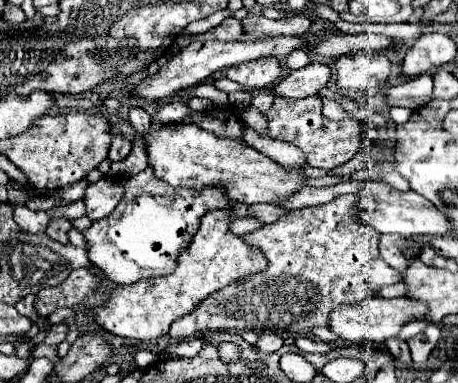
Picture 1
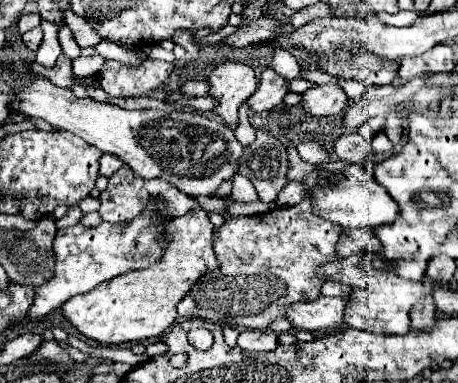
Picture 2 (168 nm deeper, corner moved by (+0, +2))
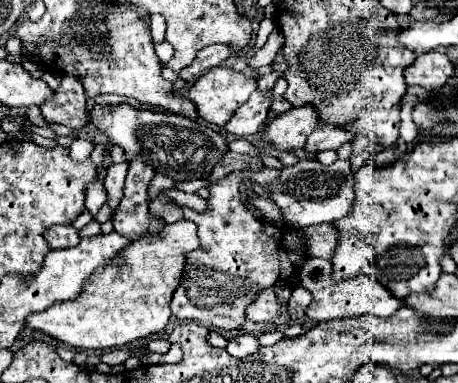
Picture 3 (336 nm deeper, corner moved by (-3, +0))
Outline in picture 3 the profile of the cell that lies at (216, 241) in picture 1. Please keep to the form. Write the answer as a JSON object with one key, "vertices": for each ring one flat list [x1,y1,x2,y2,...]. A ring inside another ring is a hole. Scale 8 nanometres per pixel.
{"vertices":[[178,220,154,236,144,236,130,242,120,256,110,264,100,266,76,300,56,302,44,312,30,314,24,326,40,330,42,334,64,342,76,350,102,350,120,348,144,336,164,330,170,320,170,300,176,284,180,284,180,270,188,250,200,246,196,224]]}

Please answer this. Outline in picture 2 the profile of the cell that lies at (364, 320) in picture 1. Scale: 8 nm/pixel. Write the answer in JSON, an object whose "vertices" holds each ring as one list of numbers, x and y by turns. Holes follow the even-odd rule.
{"vertices":[[321,296,313,302,297,302,289,306,287,320,297,328,297,330,307,330,307,332,337,332,345,328,345,308,347,308,347,298,327,298]]}

